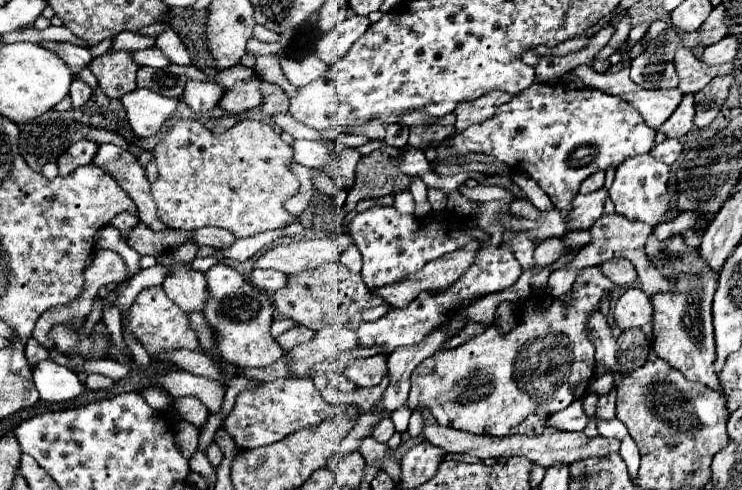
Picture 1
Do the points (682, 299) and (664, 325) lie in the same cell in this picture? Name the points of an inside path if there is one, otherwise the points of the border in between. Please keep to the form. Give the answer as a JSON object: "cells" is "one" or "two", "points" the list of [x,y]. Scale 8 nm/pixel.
{"cells":"one","points":[[669,326]]}

